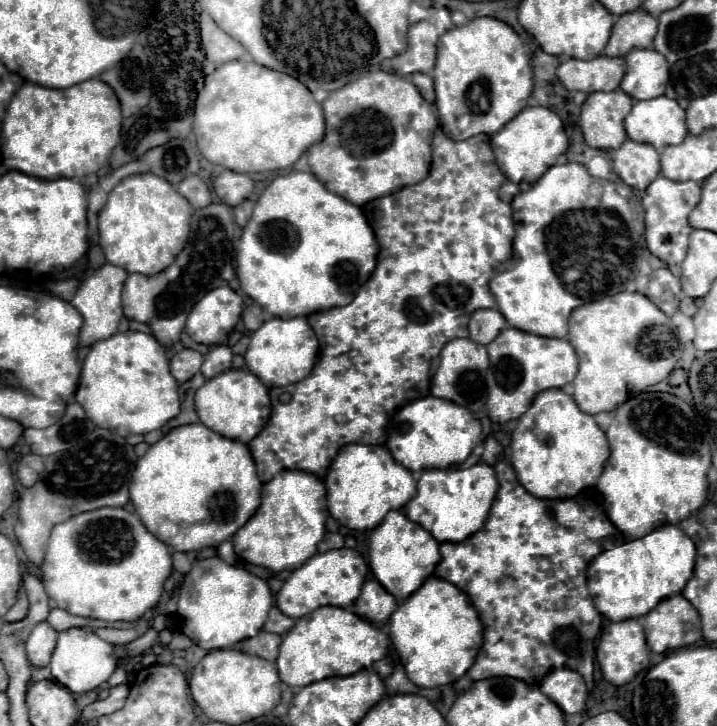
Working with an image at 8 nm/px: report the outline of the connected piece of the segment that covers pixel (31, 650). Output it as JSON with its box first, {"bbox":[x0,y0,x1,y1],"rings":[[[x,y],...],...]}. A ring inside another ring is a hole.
{"bbox":[26,622,58,668],"rings":[[[48,622],[36,624],[36,628],[32,630],[32,634],[26,640],[26,654],[28,654],[28,660],[32,662],[32,666],[36,666],[36,668],[48,666],[50,656],[56,648],[56,636],[58,636],[58,632]]]}

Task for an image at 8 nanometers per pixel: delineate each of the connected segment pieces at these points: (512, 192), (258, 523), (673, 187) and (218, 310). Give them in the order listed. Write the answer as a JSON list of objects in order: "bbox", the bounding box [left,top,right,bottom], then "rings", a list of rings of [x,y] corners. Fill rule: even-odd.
[{"bbox":[498,182,520,204],"rings":[[[506,182],[506,184],[500,188],[500,192],[498,192],[498,194],[500,194],[500,200],[502,200],[502,202],[510,204],[510,202],[512,202],[512,198],[514,198],[518,192],[520,192],[520,188],[518,188],[516,184]]]},{"bbox":[232,472,326,572],"rings":[[[280,472],[262,488],[262,504],[258,512],[232,538],[238,558],[264,566],[272,572],[294,570],[316,554],[316,544],[326,528],[326,488],[324,482],[304,472]]]},{"bbox":[642,176,700,266],"rings":[[[658,176],[648,188],[642,198],[642,206],[646,210],[646,246],[648,250],[660,258],[668,266],[682,264],[688,252],[688,236],[692,232],[688,224],[688,214],[700,202],[700,184],[698,182],[674,182],[668,178]]]},{"bbox":[186,286,242,344],"rings":[[[230,286],[214,288],[188,314],[186,334],[198,344],[226,344],[240,314],[242,298]]]}]

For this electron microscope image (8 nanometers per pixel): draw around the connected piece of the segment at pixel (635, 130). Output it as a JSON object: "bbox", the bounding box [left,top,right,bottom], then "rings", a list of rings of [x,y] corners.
{"bbox":[624,96,688,150],"rings":[[[668,96],[634,102],[624,120],[624,128],[630,140],[652,144],[656,150],[680,144],[688,136],[684,110]]]}

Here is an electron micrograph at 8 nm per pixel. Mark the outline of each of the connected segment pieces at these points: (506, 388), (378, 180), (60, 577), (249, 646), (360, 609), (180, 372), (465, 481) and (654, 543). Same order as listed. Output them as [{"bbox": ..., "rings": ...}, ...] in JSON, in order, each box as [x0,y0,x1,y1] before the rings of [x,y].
[{"bbox":[486,328,576,424],"rings":[[[506,328],[486,348],[492,364],[492,376],[496,382],[490,388],[486,406],[490,420],[498,424],[520,418],[530,408],[538,392],[548,388],[562,388],[576,376],[576,352],[568,344],[568,340],[540,338],[528,332],[520,332],[516,328]]]},{"bbox":[306,72,438,206],"rings":[[[370,72],[368,76],[362,76],[350,84],[346,84],[340,90],[312,93],[314,100],[322,106],[324,118],[326,118],[326,136],[320,144],[314,144],[306,156],[312,174],[338,196],[346,198],[348,202],[362,206],[374,198],[388,196],[392,192],[398,192],[400,188],[418,184],[424,180],[430,172],[430,142],[432,134],[438,128],[436,114],[432,108],[424,102],[420,92],[414,88],[414,84],[390,76],[386,72]]]},{"bbox":[40,508,172,622],"rings":[[[98,508],[56,524],[40,570],[44,574],[46,592],[58,608],[74,616],[86,616],[104,622],[134,622],[160,600],[164,582],[172,572],[172,554],[164,542],[156,540],[156,536],[152,536],[144,524],[140,524],[140,518],[134,512],[124,508]]]},{"bbox":[242,632,282,662],"rings":[[[258,632],[254,638],[248,638],[242,642],[242,652],[246,654],[254,654],[260,656],[264,660],[274,662],[278,656],[278,646],[280,646],[282,638],[276,634],[268,634],[268,632]]]},{"bbox":[354,580,396,622],"rings":[[[368,580],[354,604],[354,612],[370,622],[388,622],[394,610],[396,610],[394,596],[384,592],[384,586],[378,580]]]},{"bbox":[170,348,204,384],"rings":[[[184,348],[180,352],[174,354],[174,358],[170,360],[170,374],[182,384],[186,380],[190,380],[202,366],[204,358],[200,356],[200,352]]]},{"bbox":[404,462,498,542],"rings":[[[482,462],[466,470],[458,470],[458,468],[456,470],[424,470],[424,474],[418,480],[418,494],[404,506],[404,514],[412,522],[428,530],[438,542],[462,542],[484,526],[492,500],[496,496],[496,490],[498,490],[498,480],[496,480],[494,468]]]},{"bbox":[588,524,696,622],"rings":[[[664,524],[644,538],[630,540],[626,534],[620,544],[608,548],[588,566],[588,590],[596,608],[612,622],[640,618],[668,596],[684,590],[692,578],[696,562],[694,542],[674,524]]]}]

